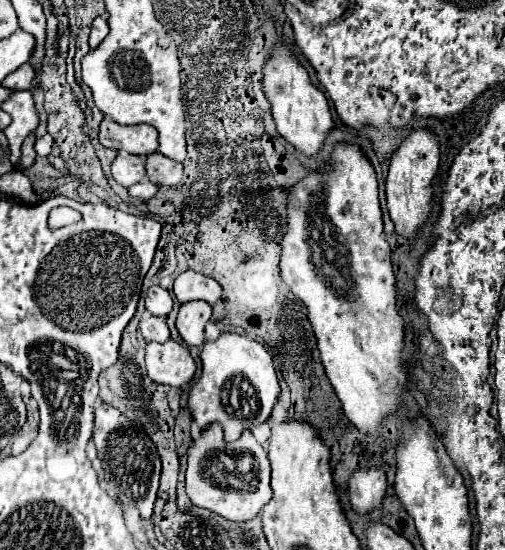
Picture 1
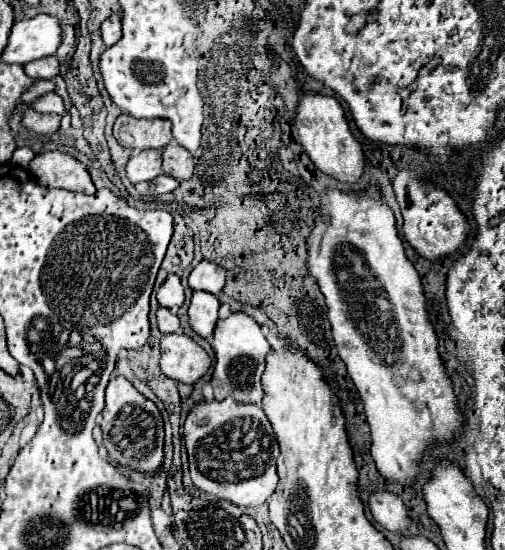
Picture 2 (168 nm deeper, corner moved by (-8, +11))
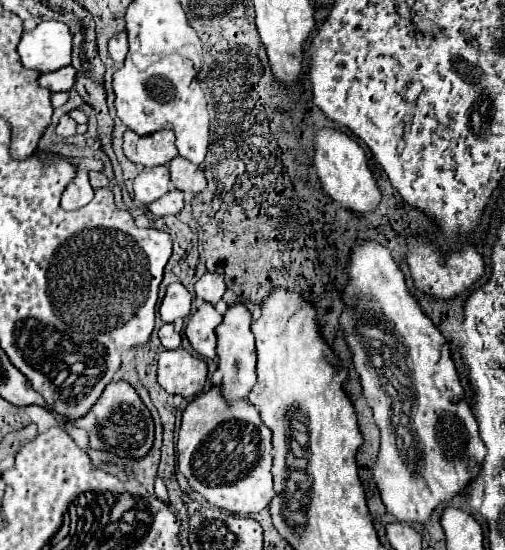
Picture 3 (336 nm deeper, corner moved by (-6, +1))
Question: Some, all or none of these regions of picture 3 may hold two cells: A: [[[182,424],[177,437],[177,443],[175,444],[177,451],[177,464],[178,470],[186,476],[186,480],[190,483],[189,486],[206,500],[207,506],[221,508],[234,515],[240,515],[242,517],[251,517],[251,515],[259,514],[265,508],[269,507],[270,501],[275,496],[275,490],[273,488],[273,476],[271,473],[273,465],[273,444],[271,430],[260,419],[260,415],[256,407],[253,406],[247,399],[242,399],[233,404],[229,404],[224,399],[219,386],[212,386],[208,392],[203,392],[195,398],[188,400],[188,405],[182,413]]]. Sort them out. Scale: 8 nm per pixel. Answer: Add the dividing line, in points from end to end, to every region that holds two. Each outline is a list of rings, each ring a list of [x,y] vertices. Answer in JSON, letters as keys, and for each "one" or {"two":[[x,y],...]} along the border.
{"A":"one"}

